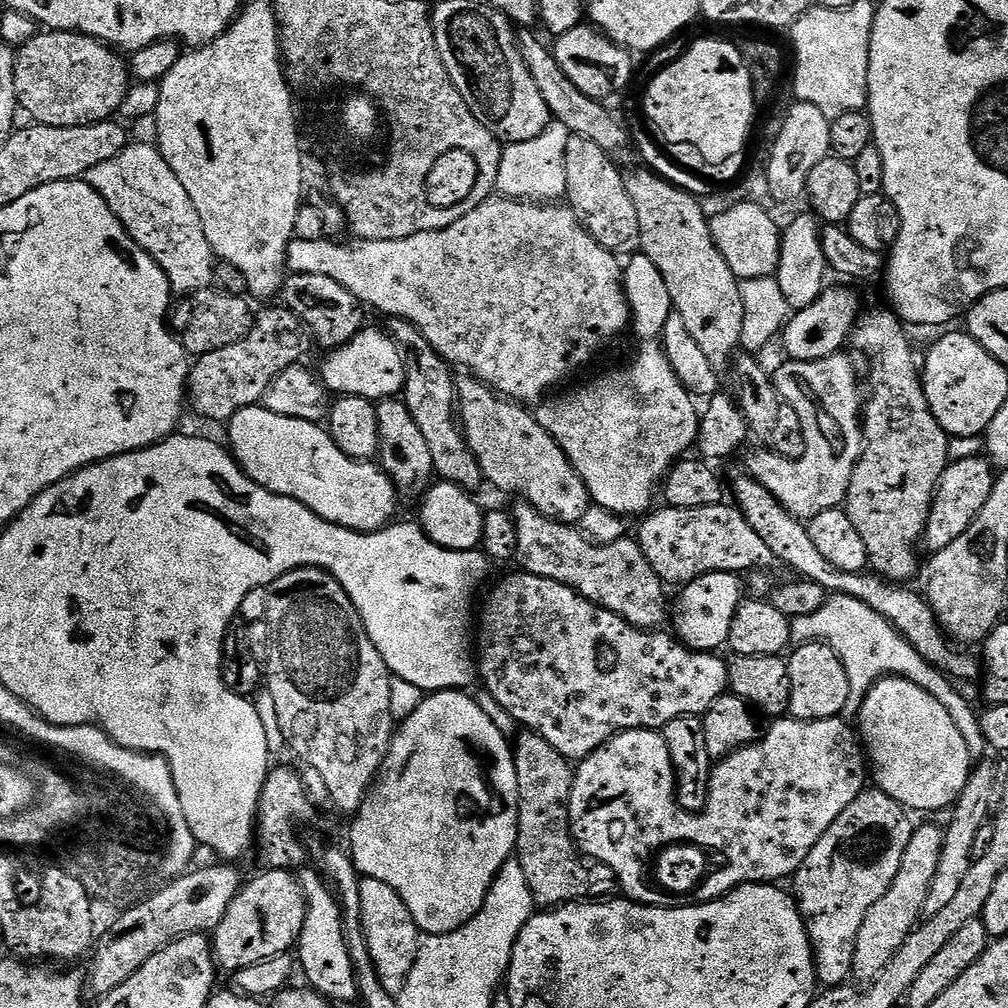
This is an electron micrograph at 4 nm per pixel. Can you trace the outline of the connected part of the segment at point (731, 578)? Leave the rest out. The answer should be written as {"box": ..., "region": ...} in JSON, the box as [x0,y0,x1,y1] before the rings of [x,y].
{"box":[672,573,744,652],"region":[[[707,573],[681,589],[678,607],[675,605],[672,610],[674,632],[681,643],[699,652],[717,651],[727,643],[730,625],[744,596],[739,580],[735,573]]]}

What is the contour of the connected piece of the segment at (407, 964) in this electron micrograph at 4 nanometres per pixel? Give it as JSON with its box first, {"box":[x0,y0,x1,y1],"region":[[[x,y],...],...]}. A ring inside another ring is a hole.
{"box":[360,878,420,998],"region":[[[378,878],[361,879],[360,898],[364,901],[360,905],[360,921],[366,934],[370,958],[378,970],[382,986],[386,986],[392,996],[399,998],[420,949],[420,927],[414,922],[410,910],[406,910],[406,902],[399,900],[398,890],[394,890],[394,886],[386,886],[386,882],[378,882]],[[368,900],[377,900],[380,904],[368,904]]]}

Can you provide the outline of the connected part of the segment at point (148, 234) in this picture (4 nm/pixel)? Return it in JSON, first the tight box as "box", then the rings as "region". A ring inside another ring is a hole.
{"box":[87,144,218,294],"region":[[[135,144],[94,166],[87,174],[88,183],[106,198],[125,230],[139,244],[146,245],[148,253],[162,266],[173,293],[195,294],[213,287],[218,257],[206,238],[190,194],[186,194],[186,186],[164,160],[159,147]]]}

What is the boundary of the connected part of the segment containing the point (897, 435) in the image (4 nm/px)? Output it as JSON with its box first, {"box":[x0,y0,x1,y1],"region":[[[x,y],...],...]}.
{"box":[846,307,950,582],"region":[[[887,307],[876,308],[872,313],[861,315],[857,320],[855,328],[852,329],[850,337],[850,344],[853,344],[860,352],[865,352],[866,355],[872,359],[872,393],[867,393],[866,403],[862,408],[862,427],[864,430],[864,452],[861,454],[860,461],[857,463],[857,468],[853,470],[853,477],[850,478],[850,488],[846,501],[846,511],[850,522],[854,522],[854,530],[858,530],[858,534],[862,534],[862,542],[866,542],[866,550],[868,551],[868,562],[871,571],[877,576],[883,576],[886,580],[893,582],[912,582],[916,576],[916,571],[921,571],[922,560],[920,564],[920,556],[916,553],[916,547],[921,547],[924,540],[924,532],[928,529],[928,515],[932,510],[932,499],[936,496],[936,487],[942,478],[944,469],[950,463],[950,455],[948,456],[948,443],[950,437],[948,433],[942,430],[942,426],[934,418],[934,414],[928,405],[928,399],[924,393],[924,381],[921,373],[918,371],[918,356],[912,353],[912,344],[908,341],[908,336],[905,325],[902,323],[899,316],[895,312],[889,310]]]}

